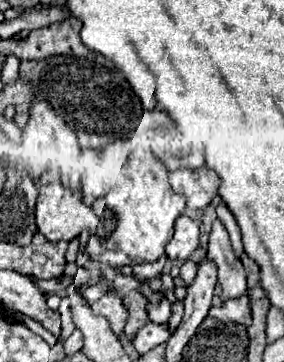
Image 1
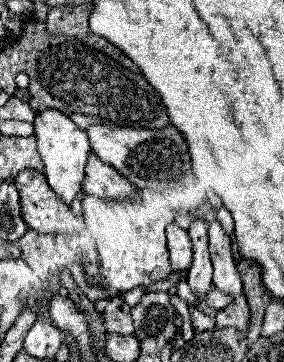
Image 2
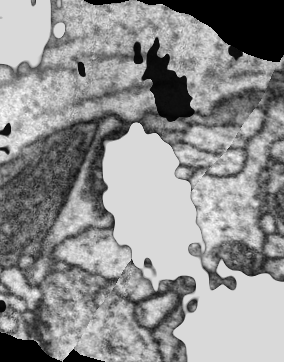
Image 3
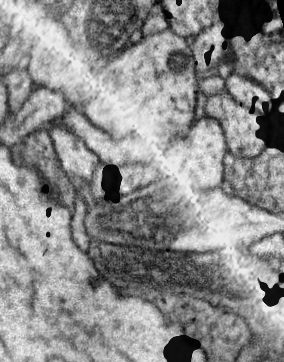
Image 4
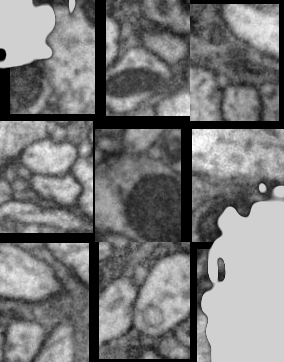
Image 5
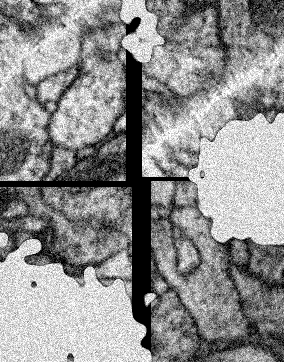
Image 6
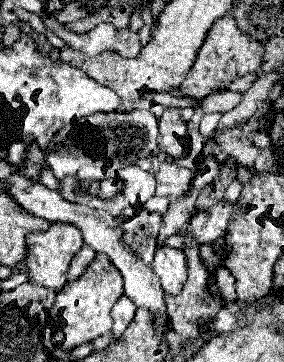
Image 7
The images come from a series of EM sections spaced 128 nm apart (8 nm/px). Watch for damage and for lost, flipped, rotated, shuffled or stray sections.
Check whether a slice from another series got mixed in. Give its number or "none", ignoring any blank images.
5

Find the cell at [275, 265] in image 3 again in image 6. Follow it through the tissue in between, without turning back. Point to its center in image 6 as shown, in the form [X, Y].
[3, 150]

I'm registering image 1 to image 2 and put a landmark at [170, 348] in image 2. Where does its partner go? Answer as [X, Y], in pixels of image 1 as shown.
[175, 337]

